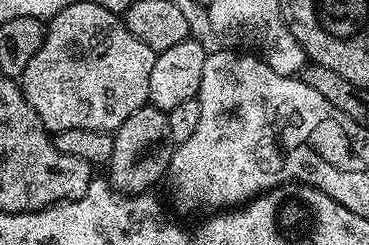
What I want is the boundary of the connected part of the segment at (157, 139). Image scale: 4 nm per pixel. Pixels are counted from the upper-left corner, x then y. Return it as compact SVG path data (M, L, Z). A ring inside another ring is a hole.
M146 103L142 109L135 111L135 115L127 119L127 123L115 130L115 151L111 151L111 159L107 166L107 180L113 188L130 195L143 193L152 190L153 184L161 176L166 176L174 150L171 144L171 127L167 127L168 118L166 110L156 109L155 106Z

